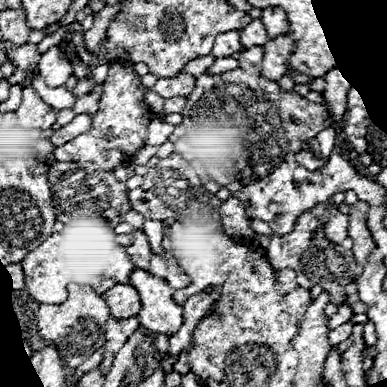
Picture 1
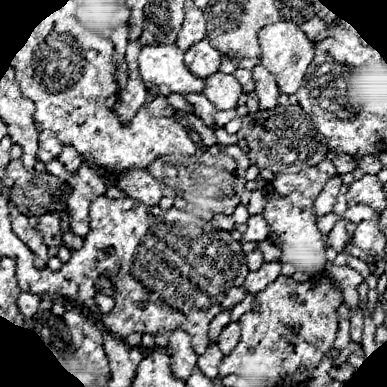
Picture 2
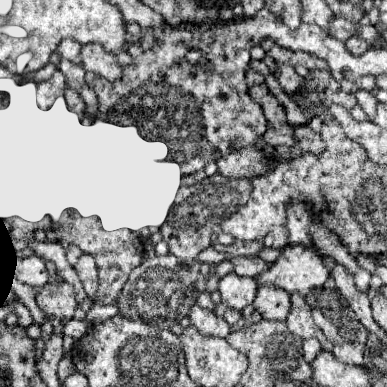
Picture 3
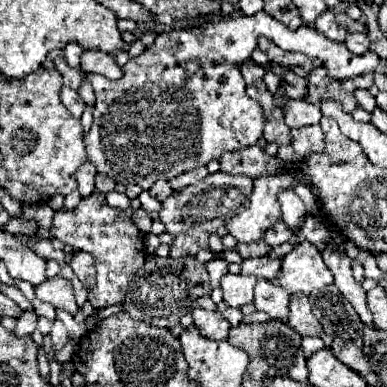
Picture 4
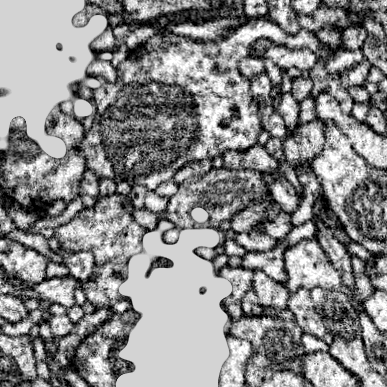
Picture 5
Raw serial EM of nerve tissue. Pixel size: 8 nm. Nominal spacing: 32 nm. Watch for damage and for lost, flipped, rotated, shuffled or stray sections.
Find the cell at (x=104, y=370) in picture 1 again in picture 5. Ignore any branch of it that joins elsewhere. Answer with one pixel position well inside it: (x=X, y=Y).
(x=306, y=317)

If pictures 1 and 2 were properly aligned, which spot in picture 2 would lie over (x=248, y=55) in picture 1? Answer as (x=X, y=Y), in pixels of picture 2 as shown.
(x=205, y=339)

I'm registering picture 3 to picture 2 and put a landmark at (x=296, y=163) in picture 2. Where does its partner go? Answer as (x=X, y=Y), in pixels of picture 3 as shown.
(x=134, y=282)

